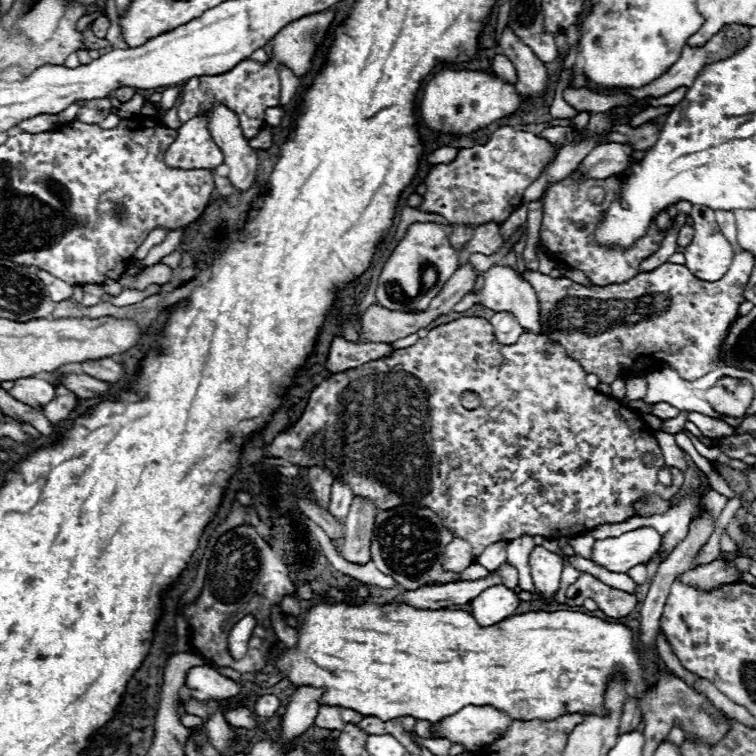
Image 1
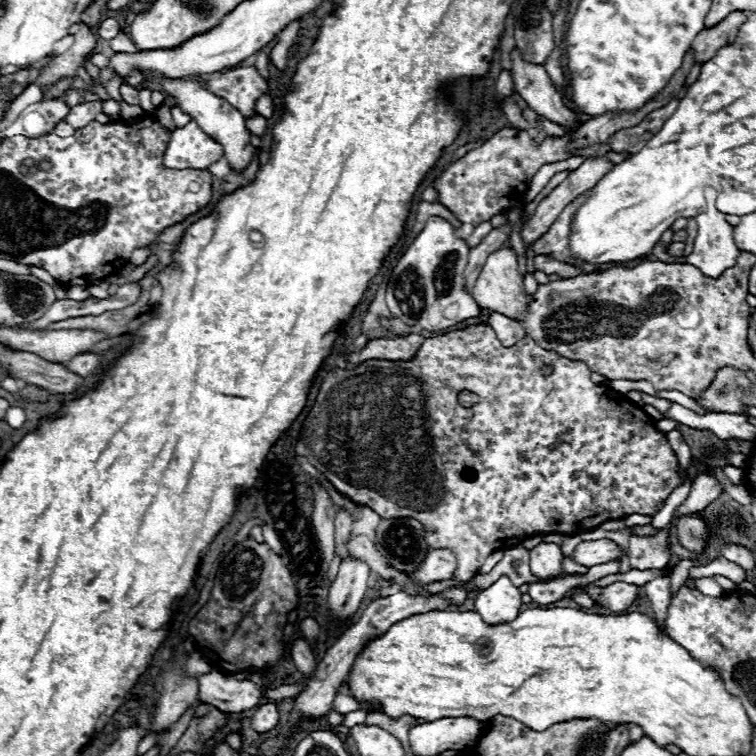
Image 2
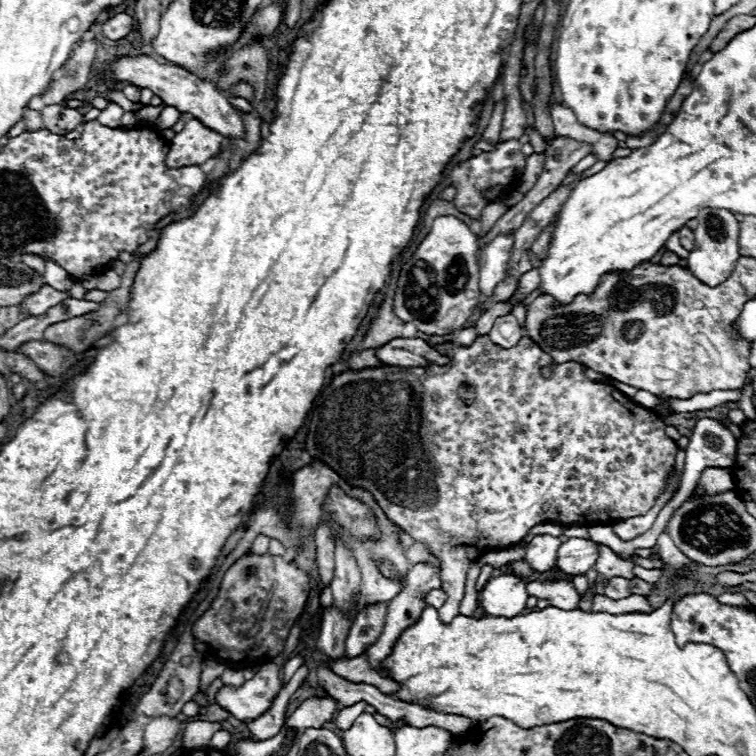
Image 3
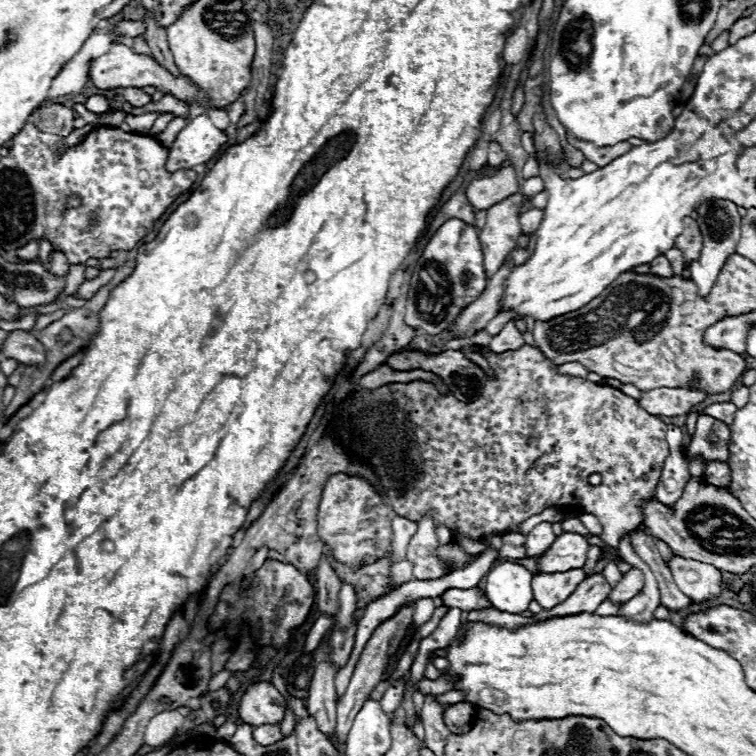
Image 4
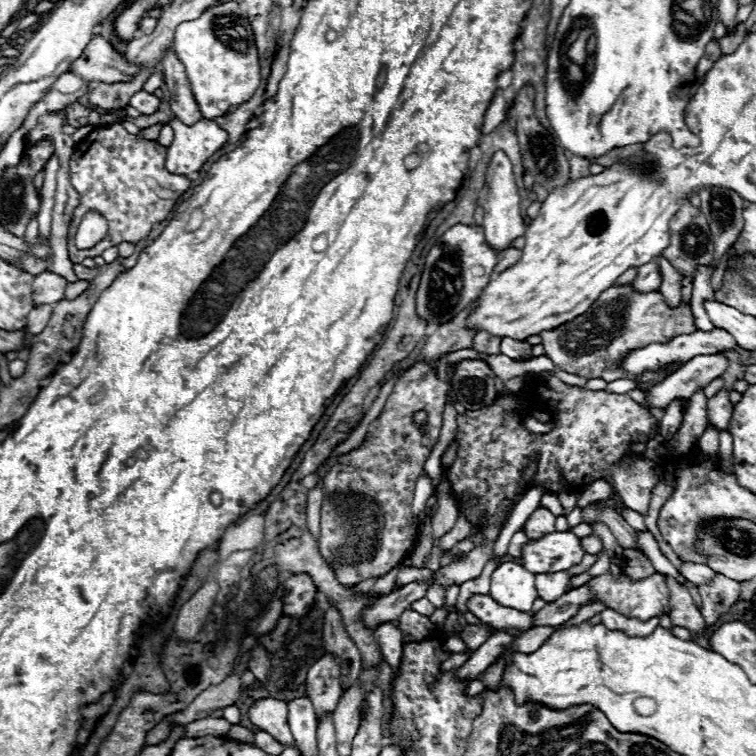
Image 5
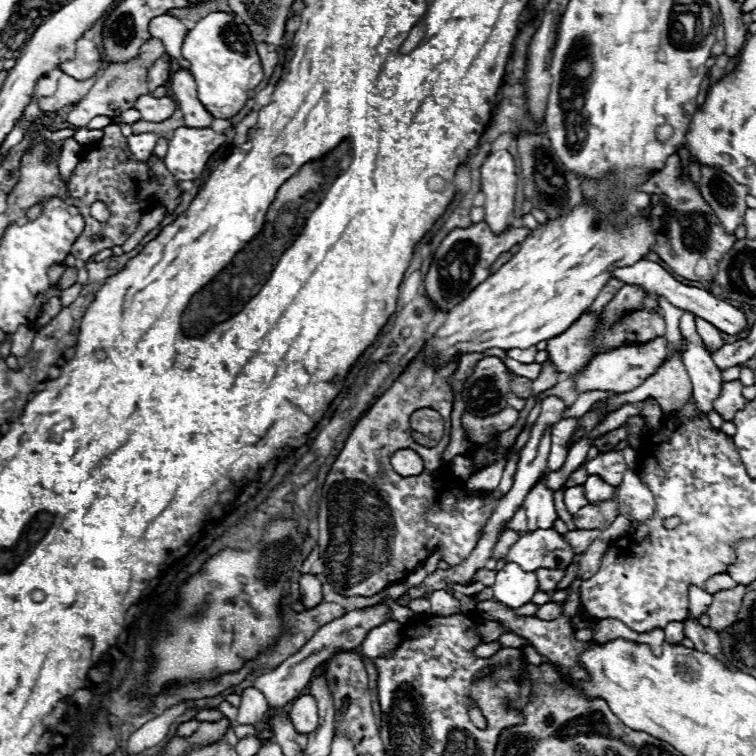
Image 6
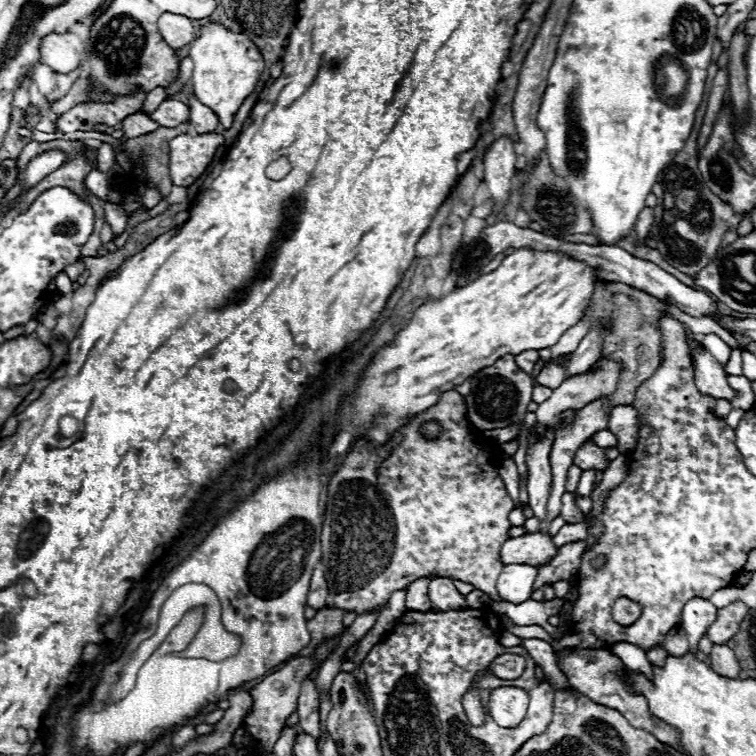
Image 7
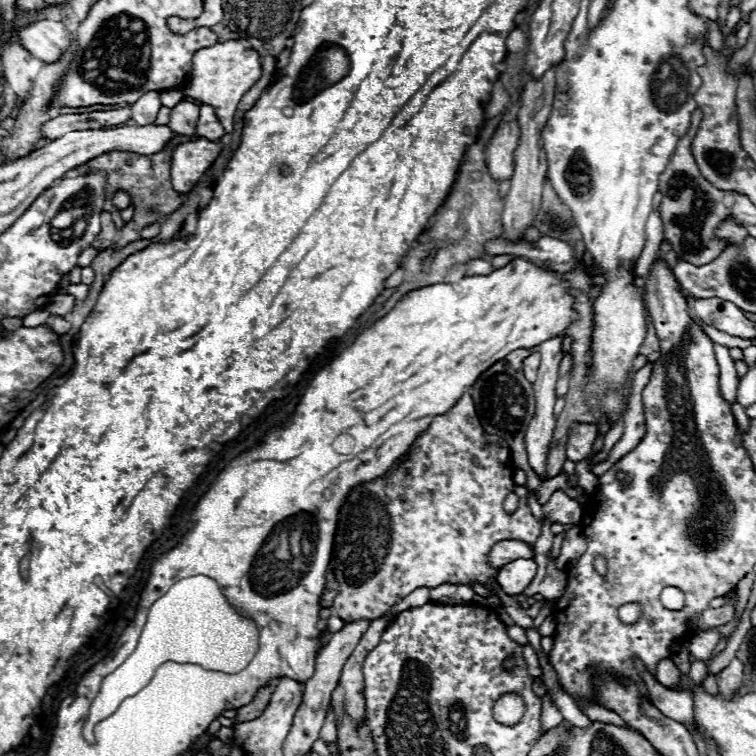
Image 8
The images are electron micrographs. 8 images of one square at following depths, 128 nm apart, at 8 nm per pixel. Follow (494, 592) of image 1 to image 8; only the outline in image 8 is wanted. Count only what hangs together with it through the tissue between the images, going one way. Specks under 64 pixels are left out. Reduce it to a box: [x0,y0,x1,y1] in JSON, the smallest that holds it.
[496,558,538,596]

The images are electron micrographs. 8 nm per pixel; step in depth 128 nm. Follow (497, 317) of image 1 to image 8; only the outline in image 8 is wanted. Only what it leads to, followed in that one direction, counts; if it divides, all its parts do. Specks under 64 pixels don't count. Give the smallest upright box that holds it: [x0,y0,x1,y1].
[522,352,540,384]

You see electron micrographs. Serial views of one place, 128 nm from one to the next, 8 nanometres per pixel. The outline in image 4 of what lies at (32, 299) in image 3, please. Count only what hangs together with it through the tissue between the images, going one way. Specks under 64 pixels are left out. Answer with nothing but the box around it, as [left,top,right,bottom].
[58,264,86,298]

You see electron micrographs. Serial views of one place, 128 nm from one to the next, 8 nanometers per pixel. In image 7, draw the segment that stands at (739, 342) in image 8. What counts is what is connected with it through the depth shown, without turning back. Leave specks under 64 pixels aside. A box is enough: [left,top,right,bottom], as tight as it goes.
[668,308,742,350]

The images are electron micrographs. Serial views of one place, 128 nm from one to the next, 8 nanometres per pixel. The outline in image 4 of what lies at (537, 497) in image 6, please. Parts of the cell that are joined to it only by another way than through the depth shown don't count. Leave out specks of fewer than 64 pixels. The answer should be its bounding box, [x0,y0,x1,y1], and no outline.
[526,522,554,556]

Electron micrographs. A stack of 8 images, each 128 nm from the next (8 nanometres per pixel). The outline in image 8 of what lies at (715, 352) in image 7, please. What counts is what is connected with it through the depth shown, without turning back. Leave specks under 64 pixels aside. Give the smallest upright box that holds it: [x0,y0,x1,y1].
[716,344,740,402]

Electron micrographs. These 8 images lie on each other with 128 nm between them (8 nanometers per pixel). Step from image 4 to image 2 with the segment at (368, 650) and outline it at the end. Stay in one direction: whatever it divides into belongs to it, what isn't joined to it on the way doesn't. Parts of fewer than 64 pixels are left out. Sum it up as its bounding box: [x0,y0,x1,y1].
[414,550,456,584]

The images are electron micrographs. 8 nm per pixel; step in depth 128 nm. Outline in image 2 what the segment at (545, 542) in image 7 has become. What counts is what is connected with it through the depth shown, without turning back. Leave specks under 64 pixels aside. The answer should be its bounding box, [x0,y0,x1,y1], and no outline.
[568,540,622,566]

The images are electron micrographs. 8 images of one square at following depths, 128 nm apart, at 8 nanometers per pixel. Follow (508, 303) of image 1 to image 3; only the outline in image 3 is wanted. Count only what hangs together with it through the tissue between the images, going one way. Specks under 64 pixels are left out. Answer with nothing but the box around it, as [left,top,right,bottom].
[480,232,514,296]

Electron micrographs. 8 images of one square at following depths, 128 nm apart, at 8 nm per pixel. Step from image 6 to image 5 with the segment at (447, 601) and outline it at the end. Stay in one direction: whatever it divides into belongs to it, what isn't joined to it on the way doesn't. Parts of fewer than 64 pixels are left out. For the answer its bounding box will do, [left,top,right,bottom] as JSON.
[426,586,446,608]

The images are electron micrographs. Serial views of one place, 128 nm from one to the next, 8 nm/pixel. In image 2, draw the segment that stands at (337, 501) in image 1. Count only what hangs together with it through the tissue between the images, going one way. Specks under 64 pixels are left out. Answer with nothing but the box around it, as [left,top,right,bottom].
[334,510,352,558]

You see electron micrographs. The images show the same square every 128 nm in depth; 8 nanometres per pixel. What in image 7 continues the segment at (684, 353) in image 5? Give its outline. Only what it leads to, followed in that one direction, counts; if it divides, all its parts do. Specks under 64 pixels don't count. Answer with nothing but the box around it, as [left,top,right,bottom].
[536,362,618,426]

